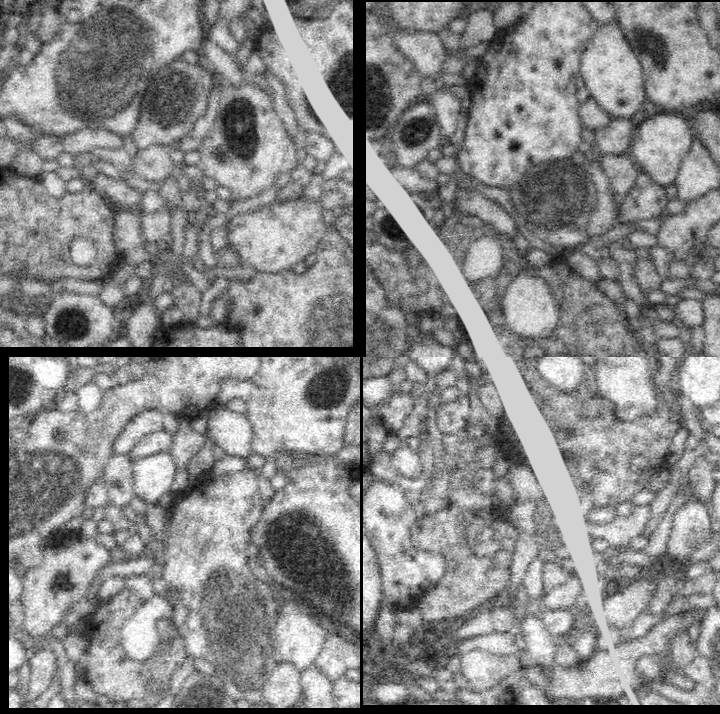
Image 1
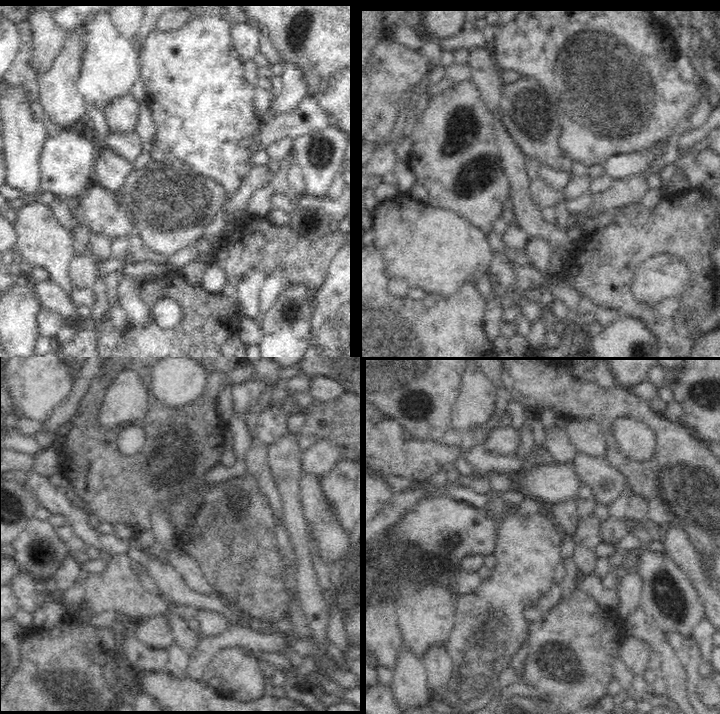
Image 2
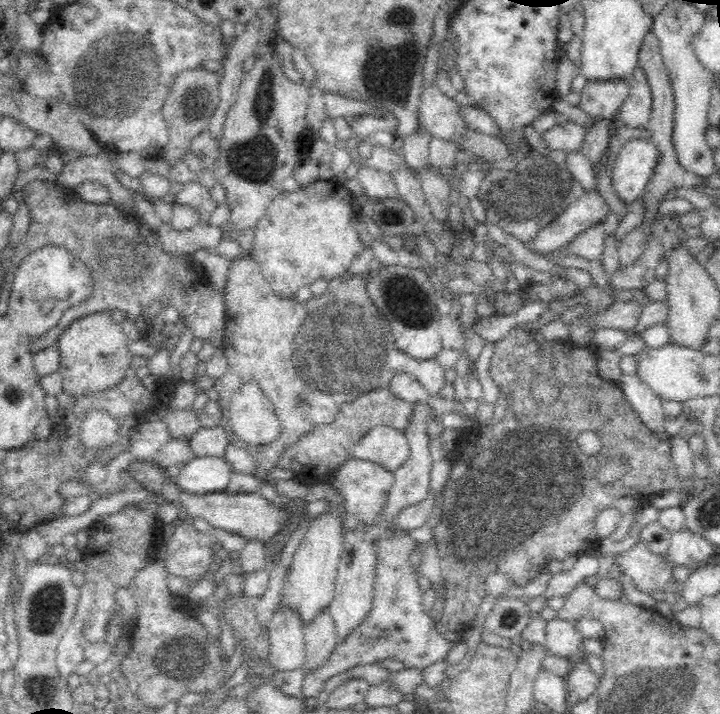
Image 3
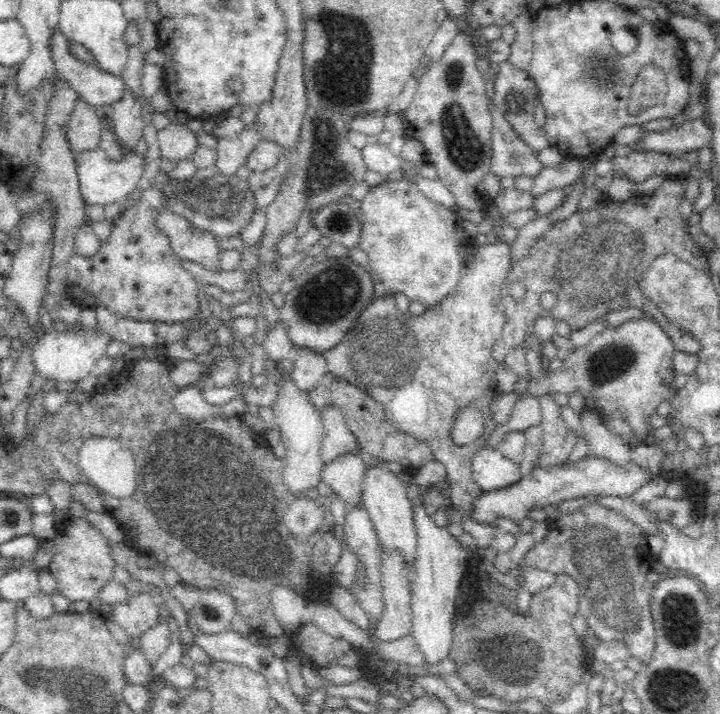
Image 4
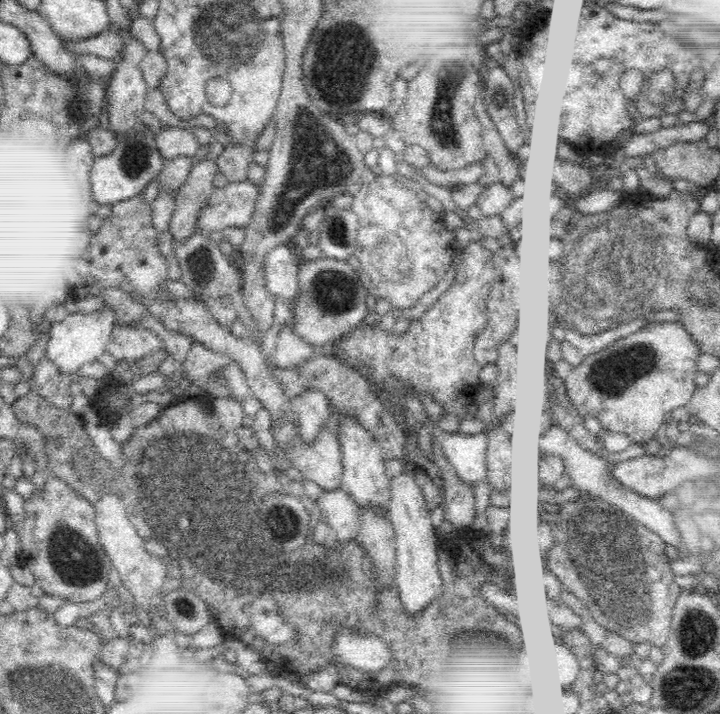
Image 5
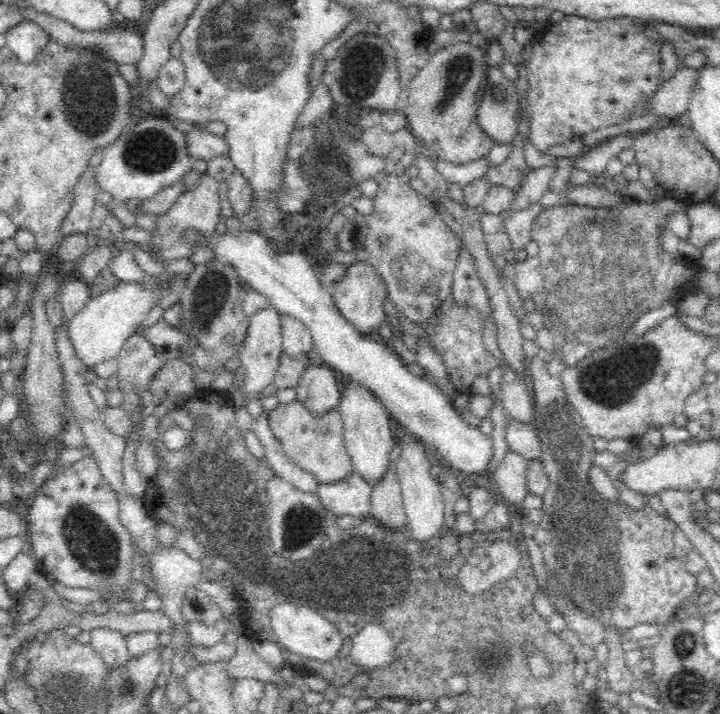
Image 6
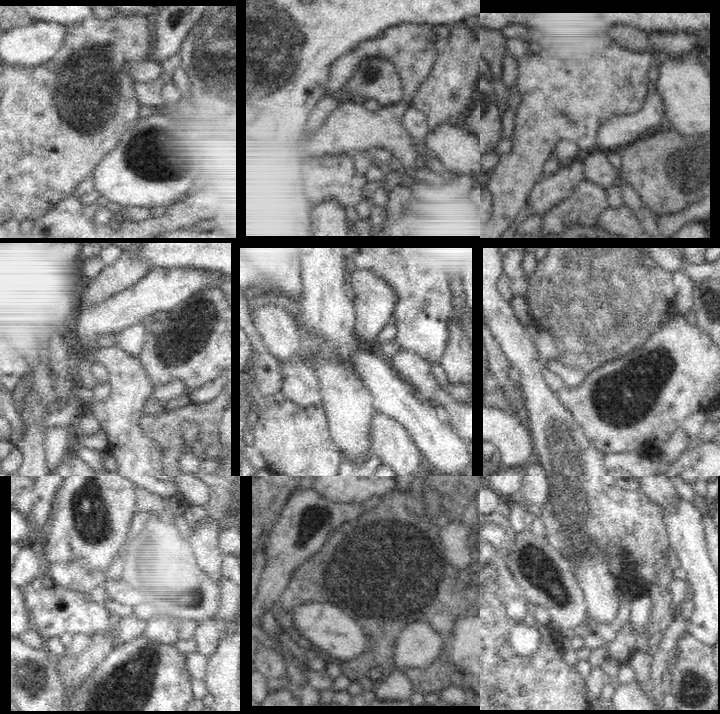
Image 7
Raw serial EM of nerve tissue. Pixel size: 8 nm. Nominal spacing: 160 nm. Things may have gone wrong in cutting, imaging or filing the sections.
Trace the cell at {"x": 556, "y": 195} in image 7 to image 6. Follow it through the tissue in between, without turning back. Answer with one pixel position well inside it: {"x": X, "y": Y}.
{"x": 597, "y": 160}

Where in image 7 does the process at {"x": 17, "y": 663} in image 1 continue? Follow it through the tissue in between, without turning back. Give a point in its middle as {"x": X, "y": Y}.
{"x": 713, "y": 609}

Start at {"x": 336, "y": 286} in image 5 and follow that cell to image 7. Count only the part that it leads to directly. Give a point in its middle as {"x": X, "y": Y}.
{"x": 375, "y": 302}

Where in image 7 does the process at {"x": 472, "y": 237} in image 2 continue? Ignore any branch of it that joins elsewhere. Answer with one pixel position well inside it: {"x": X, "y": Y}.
{"x": 410, "y": 261}

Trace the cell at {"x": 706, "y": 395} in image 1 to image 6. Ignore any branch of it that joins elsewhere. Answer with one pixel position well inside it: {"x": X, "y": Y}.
{"x": 98, "y": 333}

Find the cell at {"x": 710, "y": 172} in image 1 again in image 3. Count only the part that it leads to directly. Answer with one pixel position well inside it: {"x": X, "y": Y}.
{"x": 675, "y": 26}

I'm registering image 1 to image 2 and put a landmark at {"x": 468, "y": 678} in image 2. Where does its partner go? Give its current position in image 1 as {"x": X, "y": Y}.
{"x": 254, "y": 674}

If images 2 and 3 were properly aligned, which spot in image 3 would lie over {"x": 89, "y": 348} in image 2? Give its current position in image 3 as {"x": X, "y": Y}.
{"x": 620, "y": 342}

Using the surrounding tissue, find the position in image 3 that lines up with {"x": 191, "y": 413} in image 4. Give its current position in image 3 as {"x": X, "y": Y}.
{"x": 528, "y": 413}

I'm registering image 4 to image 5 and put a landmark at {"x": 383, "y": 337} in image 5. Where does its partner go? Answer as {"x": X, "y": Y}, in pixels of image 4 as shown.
{"x": 397, "y": 337}

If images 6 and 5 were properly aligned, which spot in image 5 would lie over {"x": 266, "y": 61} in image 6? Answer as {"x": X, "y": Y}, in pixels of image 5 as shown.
{"x": 250, "y": 61}

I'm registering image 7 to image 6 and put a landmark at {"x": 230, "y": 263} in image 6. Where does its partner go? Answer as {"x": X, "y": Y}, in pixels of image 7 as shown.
{"x": 221, "y": 267}

